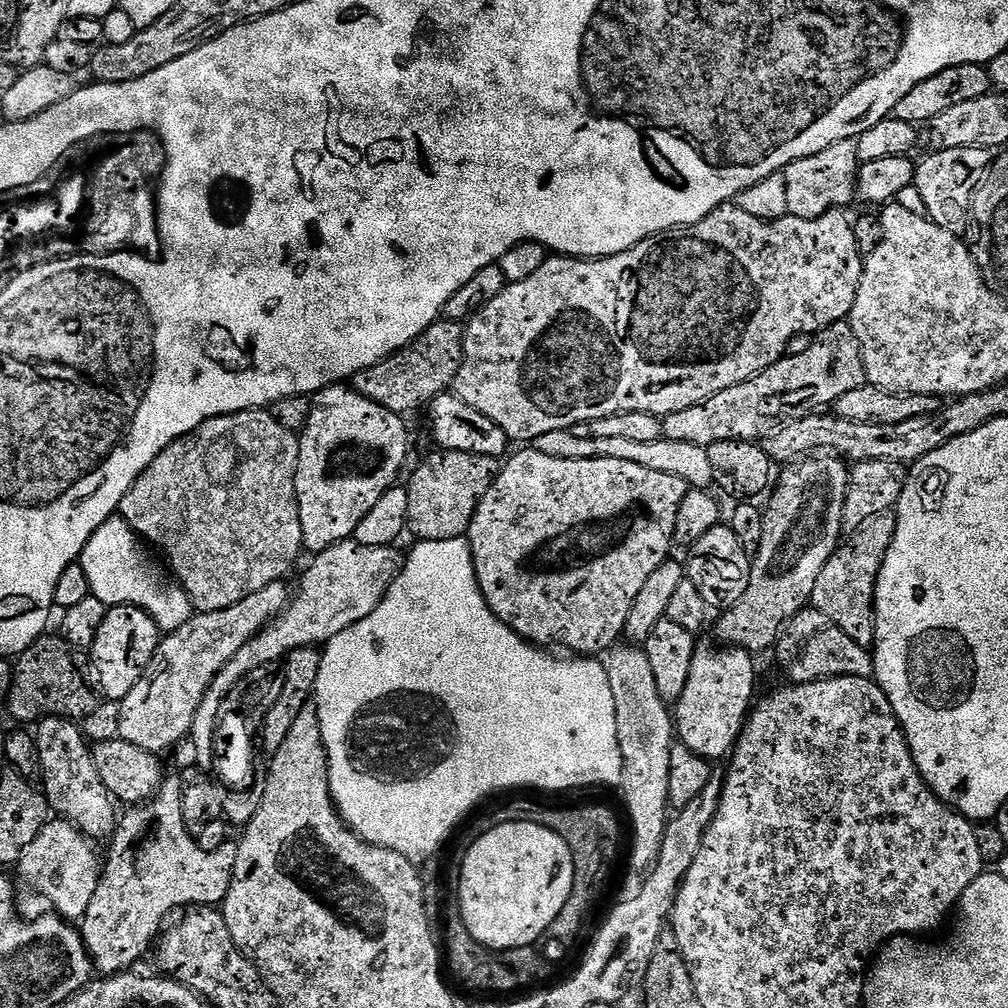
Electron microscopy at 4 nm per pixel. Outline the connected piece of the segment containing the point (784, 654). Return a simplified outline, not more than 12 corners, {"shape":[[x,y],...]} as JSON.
{"shape":[[811,606],[784,623],[776,660],[793,685],[869,678],[871,651]]}

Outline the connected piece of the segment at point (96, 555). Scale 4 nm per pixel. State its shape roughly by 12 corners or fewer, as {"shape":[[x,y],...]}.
{"shape":[[117,514],[78,563],[91,595],[129,604],[161,633],[194,609],[179,580]]}

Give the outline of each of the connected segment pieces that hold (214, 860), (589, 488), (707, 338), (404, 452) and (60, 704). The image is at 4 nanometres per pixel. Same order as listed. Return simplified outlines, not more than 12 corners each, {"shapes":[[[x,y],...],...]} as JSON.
{"shapes":[[[169,771],[119,817],[78,931],[101,977],[171,912],[223,905],[236,844],[202,850]],[[618,458],[503,461],[468,527],[523,640],[621,639],[690,490]],[[843,208],[549,255],[464,324],[512,442],[663,418],[851,317]],[[312,396],[296,471],[304,548],[353,539],[408,460],[401,413]],[[58,634],[20,653],[6,710],[82,722],[102,701],[91,657]]]}

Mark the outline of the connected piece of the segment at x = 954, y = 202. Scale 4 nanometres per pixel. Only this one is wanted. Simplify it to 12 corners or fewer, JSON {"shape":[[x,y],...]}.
{"shape":[[990,148],[932,152],[916,164],[928,219],[965,235]]}

